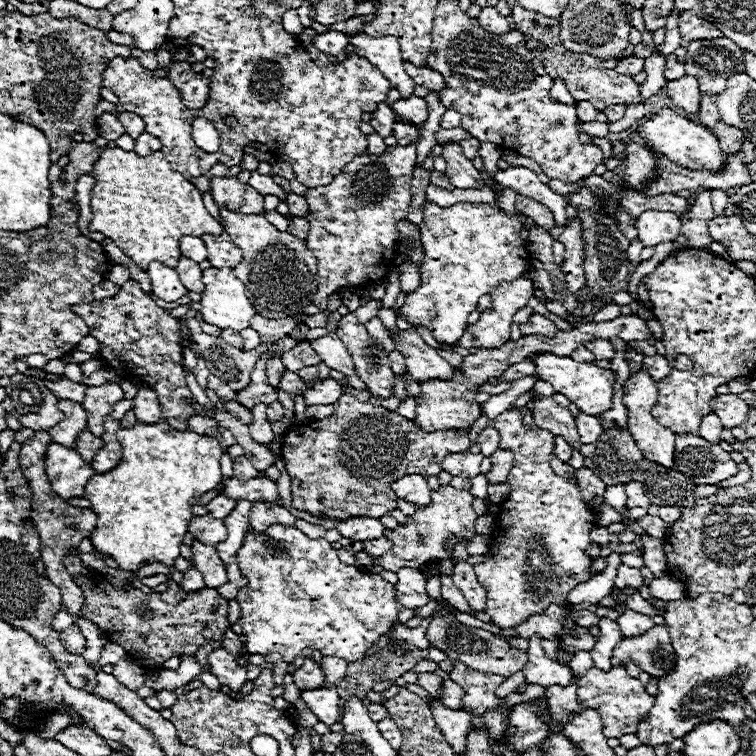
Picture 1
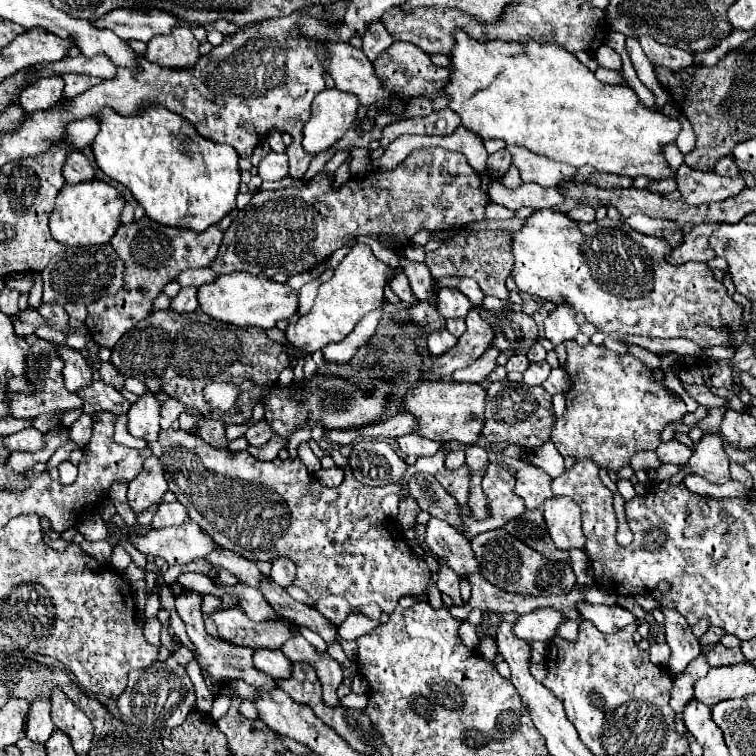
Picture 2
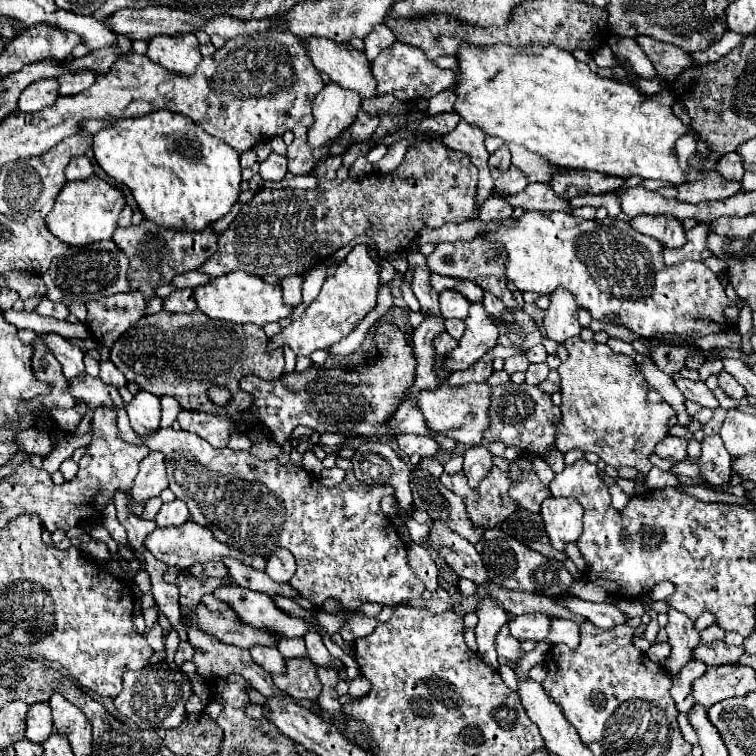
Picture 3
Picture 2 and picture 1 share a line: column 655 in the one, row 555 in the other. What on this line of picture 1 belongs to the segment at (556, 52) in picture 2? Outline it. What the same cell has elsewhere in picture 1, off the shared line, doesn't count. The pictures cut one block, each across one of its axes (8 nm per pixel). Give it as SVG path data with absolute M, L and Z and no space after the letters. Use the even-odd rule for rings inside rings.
M166 422L158 424L136 424L134 428L122 428L116 434L122 446L122 460L116 468L104 474L94 474L86 484L84 496L90 500L90 510L98 516L96 528L90 534L94 550L112 556L122 572L134 572L146 562L160 562L172 570L174 560L180 556L178 546L188 530L192 518L190 508L200 502L200 496L214 490L220 480L220 456L222 448L216 438L202 436L196 432L178 432Z

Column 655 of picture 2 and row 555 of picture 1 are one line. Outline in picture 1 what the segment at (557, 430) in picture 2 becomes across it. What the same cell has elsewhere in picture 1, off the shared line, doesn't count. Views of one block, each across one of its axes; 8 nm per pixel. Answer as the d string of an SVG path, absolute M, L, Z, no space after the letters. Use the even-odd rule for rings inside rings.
M440 486L438 490L430 490L430 504L428 506L416 506L414 516L408 516L404 524L398 524L394 530L384 528L384 538L392 542L392 548L382 554L372 558L374 564L380 564L384 570L398 572L400 568L416 568L424 570L426 566L438 562L438 560L448 560L450 552L444 548L448 538L456 538L458 542L470 544L476 526L476 512L472 508L474 496L466 490L456 490L452 486Z

